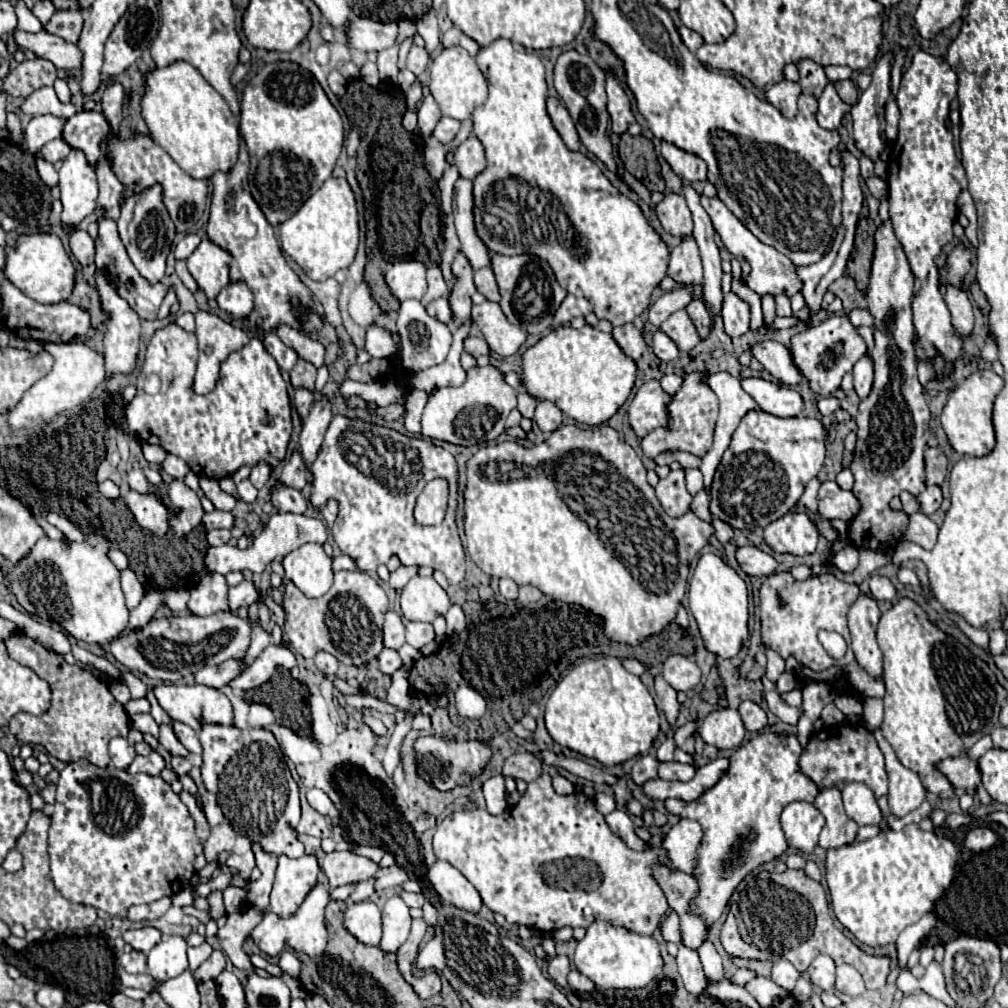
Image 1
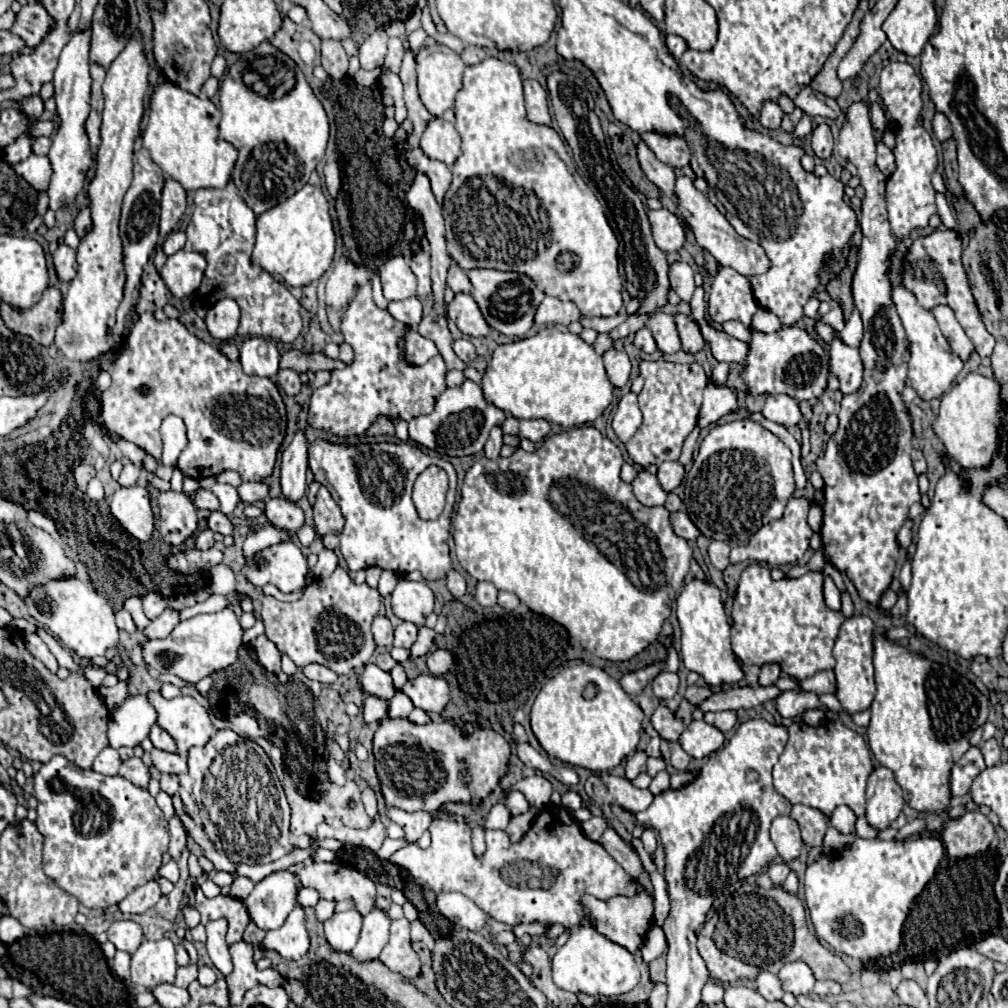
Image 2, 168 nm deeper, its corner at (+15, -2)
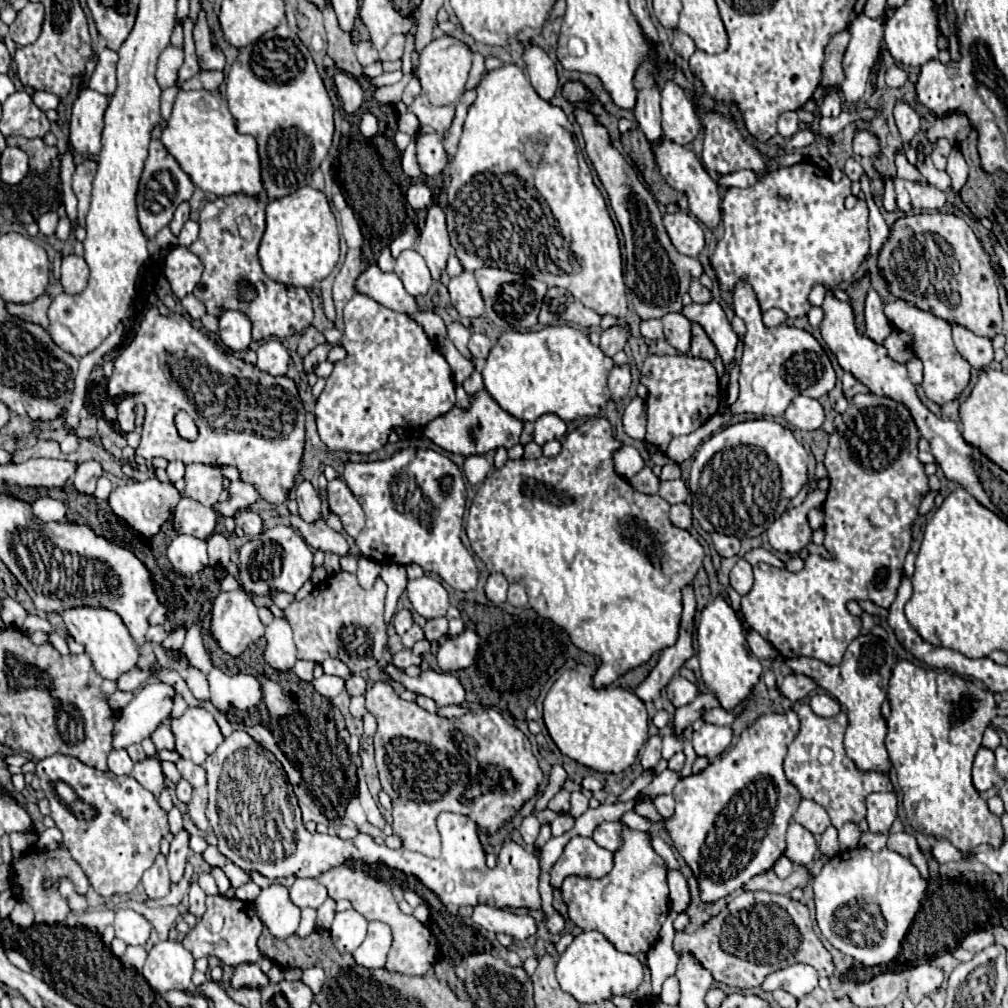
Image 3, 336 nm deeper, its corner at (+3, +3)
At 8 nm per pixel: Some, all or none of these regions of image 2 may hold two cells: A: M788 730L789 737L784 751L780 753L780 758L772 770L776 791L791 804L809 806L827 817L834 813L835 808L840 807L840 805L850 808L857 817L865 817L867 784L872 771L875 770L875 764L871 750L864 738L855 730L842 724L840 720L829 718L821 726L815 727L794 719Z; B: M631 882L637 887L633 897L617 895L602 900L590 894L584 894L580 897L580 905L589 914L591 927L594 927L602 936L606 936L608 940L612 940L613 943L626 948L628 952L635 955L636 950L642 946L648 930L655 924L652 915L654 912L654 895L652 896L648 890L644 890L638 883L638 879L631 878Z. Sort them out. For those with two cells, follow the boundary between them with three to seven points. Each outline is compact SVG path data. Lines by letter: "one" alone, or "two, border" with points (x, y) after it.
A: one
B: one

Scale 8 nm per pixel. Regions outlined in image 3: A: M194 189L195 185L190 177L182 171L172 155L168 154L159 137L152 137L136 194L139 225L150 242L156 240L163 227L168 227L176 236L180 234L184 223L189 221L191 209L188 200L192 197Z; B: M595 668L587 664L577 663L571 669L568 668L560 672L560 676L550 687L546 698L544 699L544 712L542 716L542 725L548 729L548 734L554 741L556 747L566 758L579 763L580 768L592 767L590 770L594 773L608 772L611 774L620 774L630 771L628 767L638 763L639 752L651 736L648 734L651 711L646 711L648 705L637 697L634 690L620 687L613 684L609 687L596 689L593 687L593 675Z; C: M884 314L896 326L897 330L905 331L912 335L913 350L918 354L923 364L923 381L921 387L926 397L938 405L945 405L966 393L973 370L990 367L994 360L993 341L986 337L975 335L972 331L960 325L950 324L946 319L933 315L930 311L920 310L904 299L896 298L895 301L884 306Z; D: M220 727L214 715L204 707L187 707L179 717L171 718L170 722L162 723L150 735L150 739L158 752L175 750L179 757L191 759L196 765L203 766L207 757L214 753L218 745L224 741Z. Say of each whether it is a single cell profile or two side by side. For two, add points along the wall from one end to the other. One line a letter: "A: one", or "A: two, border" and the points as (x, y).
A: two, border (187, 200), (183, 200), (177, 205), (167, 226)
B: one
C: two, border (951, 324), (950, 334), (954, 346), (973, 369)
D: two, border (169, 722), (168, 724), (174, 736), (175, 749)

